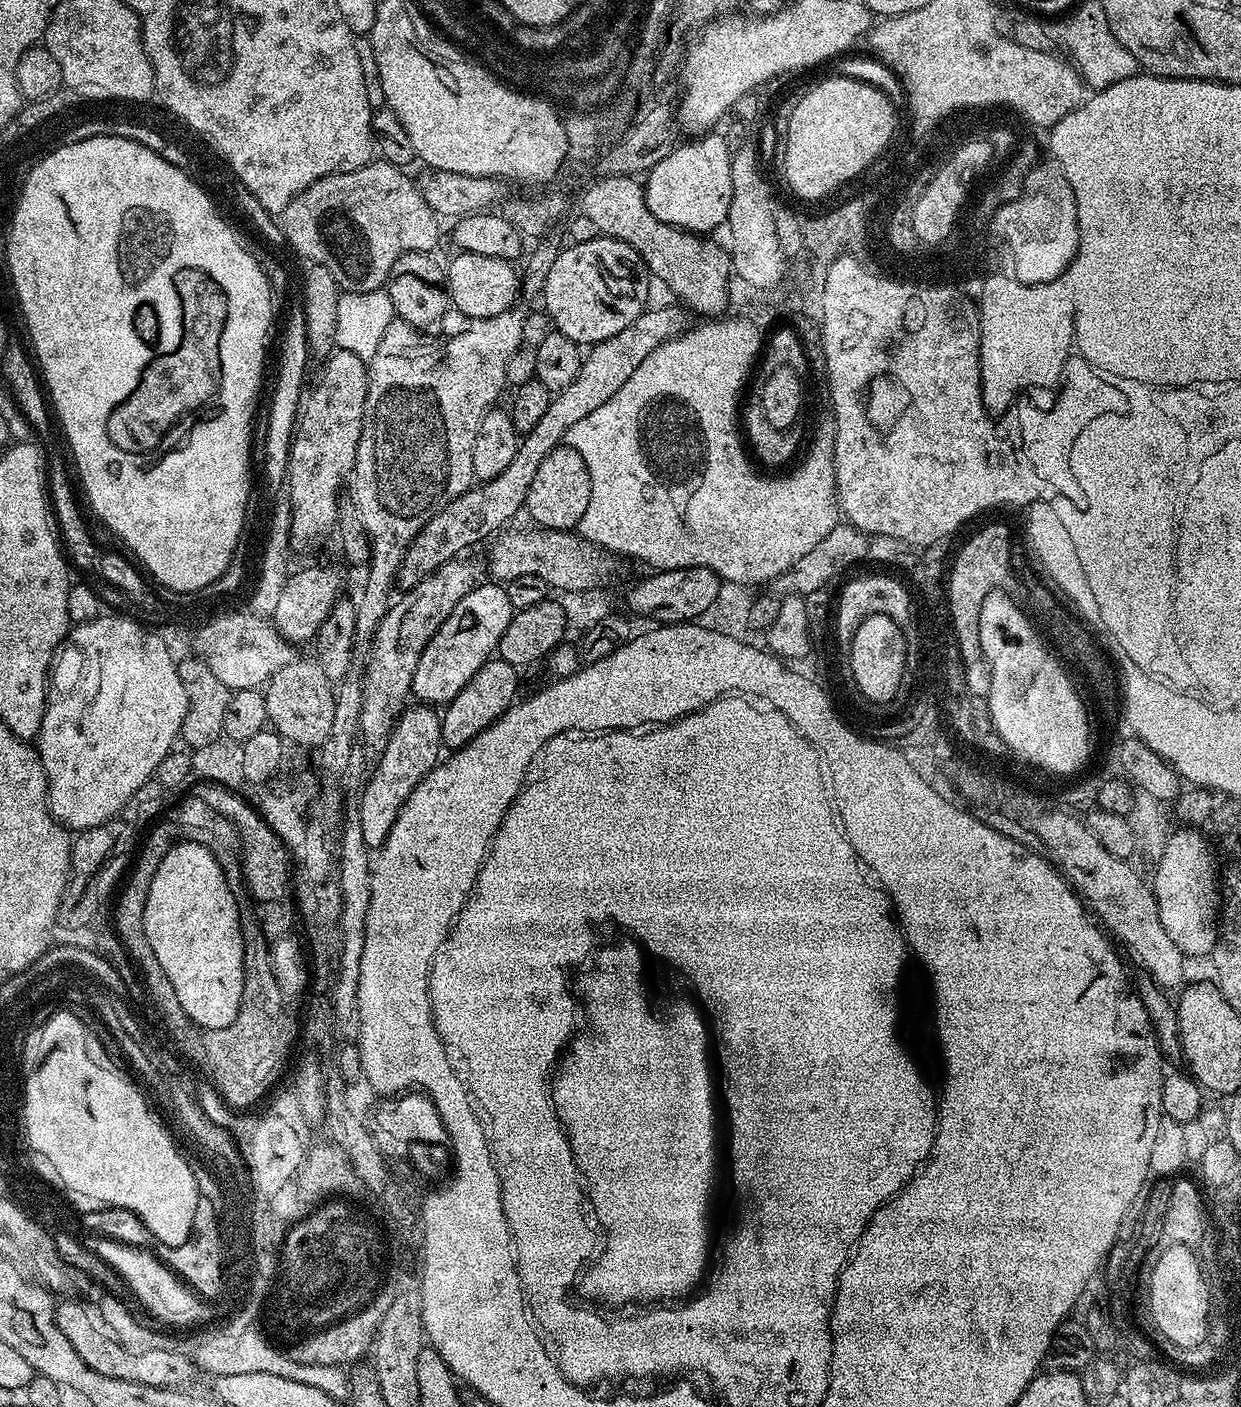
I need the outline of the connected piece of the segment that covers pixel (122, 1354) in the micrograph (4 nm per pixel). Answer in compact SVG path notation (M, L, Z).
M71 1302L57 1307L60 1309L58 1330L70 1338L70 1346L78 1350L82 1362L86 1362L90 1370L106 1374L106 1378L126 1378L130 1382L142 1382L155 1388L175 1388L191 1385L188 1383L191 1382L192 1375L197 1375L197 1367L183 1351L148 1350L146 1354L130 1354L111 1335L100 1336L100 1332L96 1332L96 1324L92 1324L92 1315L85 1314L84 1309L77 1308Z

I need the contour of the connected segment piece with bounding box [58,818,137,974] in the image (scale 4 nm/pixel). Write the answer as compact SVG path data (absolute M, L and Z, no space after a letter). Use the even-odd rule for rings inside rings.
M113 818L104 824L83 829L72 841L72 867L68 869L68 885L64 887L64 897L60 900L58 928L68 935L71 947L80 952L92 951L104 956L118 974L130 969L120 968L129 954L116 935L110 905L113 903L118 881L125 875L133 859L134 845L137 843L135 835L137 833L132 825L122 818Z

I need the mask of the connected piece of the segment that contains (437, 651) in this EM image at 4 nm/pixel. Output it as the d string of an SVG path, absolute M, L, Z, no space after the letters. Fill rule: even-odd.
M481 582L477 584L458 606L454 606L450 618L438 626L438 634L430 638L426 650L422 650L422 658L418 658L418 670L414 670L412 696L421 704L443 706L449 704L482 670L482 666L499 649L502 634L506 634L506 626L510 626L513 614L512 603L508 597L507 587L500 582ZM488 583L488 584L487 584Z

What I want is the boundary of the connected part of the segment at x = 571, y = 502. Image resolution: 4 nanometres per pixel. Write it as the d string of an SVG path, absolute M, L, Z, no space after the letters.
M567 446L550 450L542 466L538 466L538 474L534 474L534 482L530 482L526 512L532 515L531 523L542 528L552 528L555 532L566 532L579 525L582 514L586 514L586 506L590 506L590 470L586 470L586 462L582 462L582 454Z

